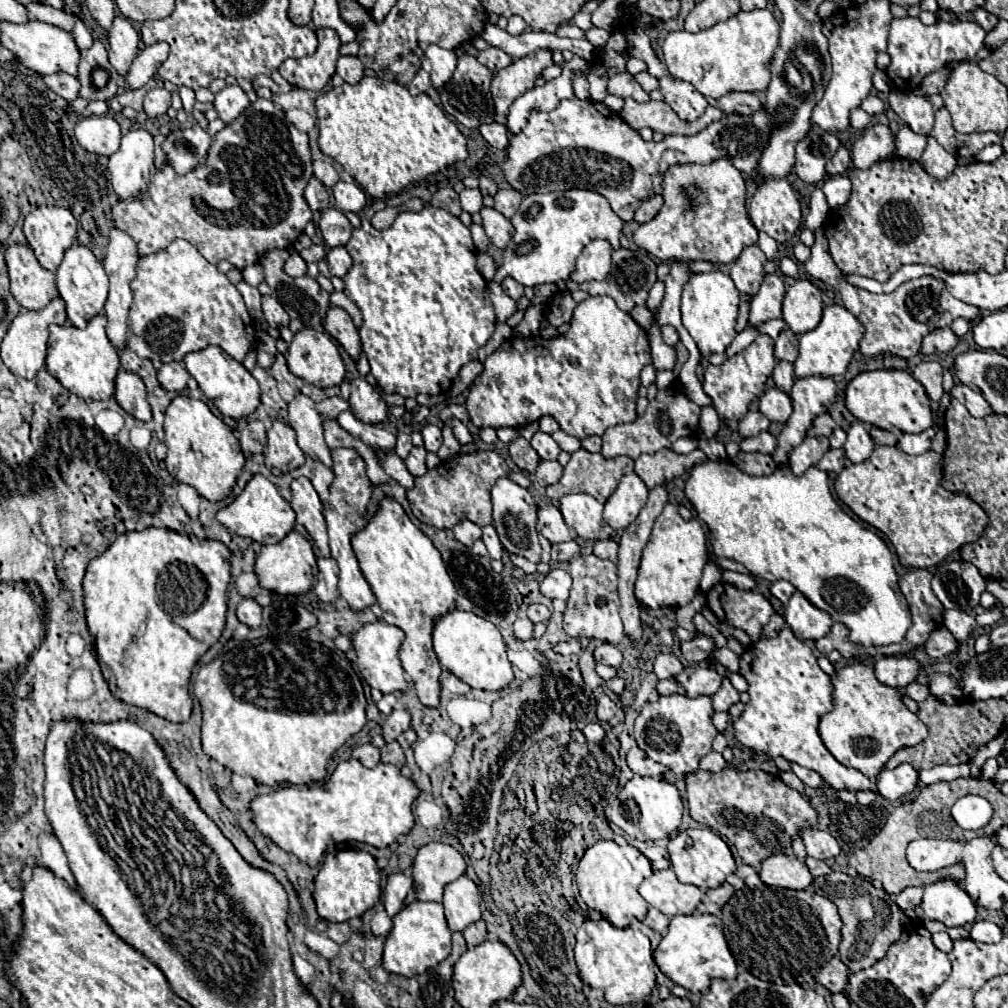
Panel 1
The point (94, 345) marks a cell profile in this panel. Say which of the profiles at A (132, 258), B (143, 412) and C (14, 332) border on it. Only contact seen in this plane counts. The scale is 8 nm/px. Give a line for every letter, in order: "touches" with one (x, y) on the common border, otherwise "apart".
A: touches (107, 334)
B: touches (114, 381)
C: touches (48, 339)

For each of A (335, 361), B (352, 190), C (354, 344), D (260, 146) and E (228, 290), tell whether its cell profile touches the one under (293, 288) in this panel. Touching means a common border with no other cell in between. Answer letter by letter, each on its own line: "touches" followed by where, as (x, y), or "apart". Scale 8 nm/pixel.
A: touches (314, 329)
B: apart
C: touches (324, 318)
D: touches (272, 251)
E: apart

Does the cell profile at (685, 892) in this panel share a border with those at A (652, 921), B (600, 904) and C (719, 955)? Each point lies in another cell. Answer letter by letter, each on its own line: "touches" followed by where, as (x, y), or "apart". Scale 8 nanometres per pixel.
A: touches (660, 911)
B: touches (640, 893)
C: touches (683, 914)

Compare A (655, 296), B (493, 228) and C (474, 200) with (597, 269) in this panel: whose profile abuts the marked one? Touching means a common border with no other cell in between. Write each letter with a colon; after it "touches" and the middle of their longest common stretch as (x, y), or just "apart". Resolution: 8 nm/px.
A: apart
B: apart
C: apart

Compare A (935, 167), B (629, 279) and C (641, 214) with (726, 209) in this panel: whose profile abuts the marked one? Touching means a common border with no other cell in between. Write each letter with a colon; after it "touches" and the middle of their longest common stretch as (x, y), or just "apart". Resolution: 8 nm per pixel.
A: apart
B: touches (648, 252)
C: touches (655, 214)

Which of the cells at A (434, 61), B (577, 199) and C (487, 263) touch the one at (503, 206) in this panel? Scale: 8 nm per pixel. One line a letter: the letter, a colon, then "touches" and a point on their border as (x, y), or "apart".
A: apart
B: touches (518, 208)
C: apart

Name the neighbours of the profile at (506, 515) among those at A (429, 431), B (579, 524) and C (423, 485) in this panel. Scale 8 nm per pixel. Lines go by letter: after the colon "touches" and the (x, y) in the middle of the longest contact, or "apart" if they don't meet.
A: apart
B: apart
C: touches (490, 497)

